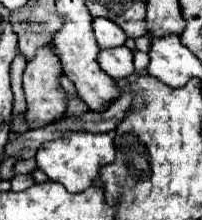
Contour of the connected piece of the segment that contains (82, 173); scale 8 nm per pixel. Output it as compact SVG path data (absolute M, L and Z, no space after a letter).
M65 133L61 139L43 143L37 151L37 165L47 173L51 181L65 185L71 193L89 189L91 185L101 185L97 181L99 169L115 159L115 147L109 133Z

